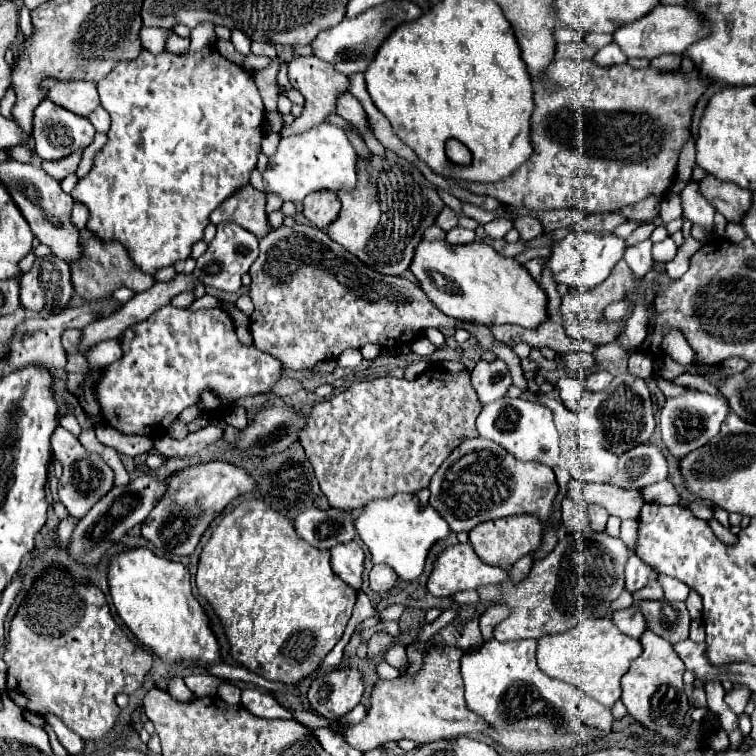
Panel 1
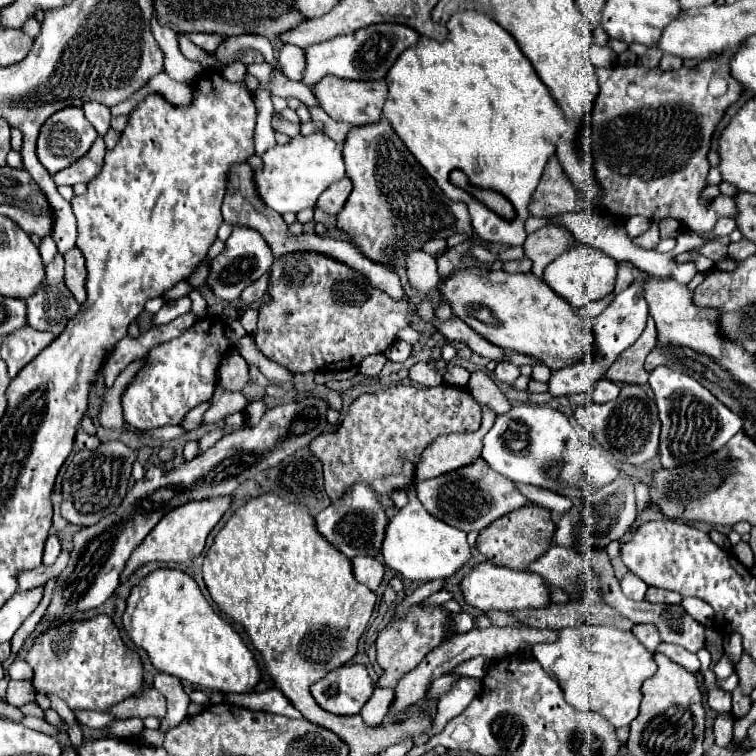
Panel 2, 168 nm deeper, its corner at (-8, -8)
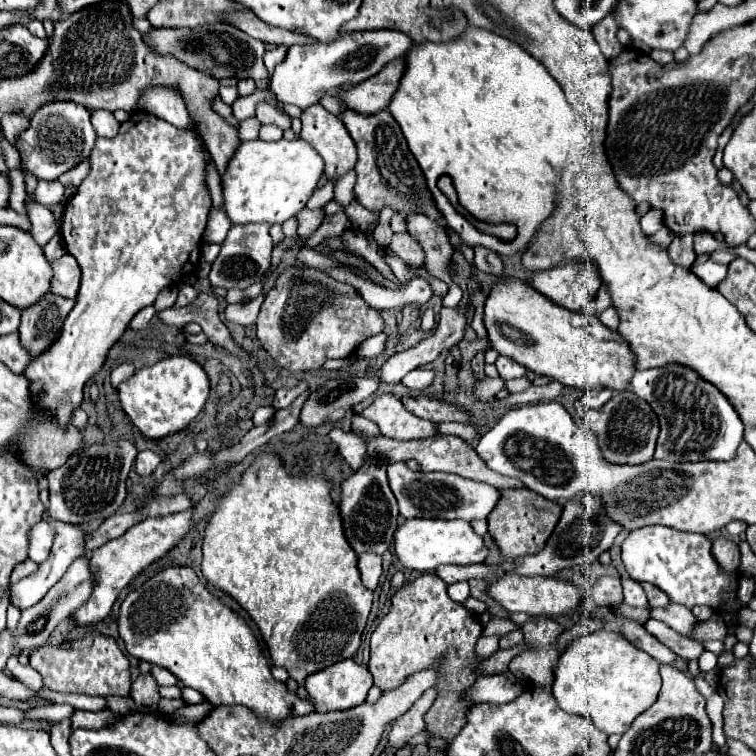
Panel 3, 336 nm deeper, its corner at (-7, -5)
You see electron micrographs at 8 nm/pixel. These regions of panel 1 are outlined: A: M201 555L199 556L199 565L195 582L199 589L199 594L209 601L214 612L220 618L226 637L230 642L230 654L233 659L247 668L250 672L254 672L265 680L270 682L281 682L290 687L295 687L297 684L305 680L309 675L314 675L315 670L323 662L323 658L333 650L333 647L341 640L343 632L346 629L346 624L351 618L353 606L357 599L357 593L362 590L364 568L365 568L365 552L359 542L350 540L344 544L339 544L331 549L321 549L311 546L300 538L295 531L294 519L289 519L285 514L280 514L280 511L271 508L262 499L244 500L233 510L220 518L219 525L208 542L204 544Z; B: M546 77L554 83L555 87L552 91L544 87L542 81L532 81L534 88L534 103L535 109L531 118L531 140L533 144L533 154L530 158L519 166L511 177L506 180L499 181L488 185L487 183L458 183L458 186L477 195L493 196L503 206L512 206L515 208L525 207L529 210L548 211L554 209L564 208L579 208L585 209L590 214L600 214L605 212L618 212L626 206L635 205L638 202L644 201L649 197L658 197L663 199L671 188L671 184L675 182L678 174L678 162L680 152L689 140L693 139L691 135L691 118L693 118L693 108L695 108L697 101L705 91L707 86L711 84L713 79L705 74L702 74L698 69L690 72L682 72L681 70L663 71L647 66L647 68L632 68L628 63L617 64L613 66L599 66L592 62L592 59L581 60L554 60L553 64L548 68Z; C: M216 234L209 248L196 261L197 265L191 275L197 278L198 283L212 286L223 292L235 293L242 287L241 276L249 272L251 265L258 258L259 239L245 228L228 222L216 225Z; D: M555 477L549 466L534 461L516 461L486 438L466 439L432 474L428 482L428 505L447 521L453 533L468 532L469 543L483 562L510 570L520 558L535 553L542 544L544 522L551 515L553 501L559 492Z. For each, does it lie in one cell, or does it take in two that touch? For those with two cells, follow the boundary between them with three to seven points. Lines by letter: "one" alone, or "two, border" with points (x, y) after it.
A: two, border (330, 549), (331, 569), (356, 593)
B: one
C: one
D: two, border (543, 522), (536, 515), (530, 513), (514, 513), (481, 521), (468, 532)

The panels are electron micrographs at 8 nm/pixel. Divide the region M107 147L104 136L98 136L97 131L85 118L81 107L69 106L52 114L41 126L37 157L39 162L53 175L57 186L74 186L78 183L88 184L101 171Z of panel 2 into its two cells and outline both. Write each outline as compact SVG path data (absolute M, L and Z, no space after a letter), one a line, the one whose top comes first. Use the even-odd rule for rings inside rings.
M65 107L52 114L41 126L36 149L37 157L44 169L47 169L48 174L59 173L60 170L83 158L97 137L97 131L85 118L84 110L81 107Z
M98 136L83 158L60 170L59 173L52 174L53 181L57 186L68 185L72 187L78 183L88 184L101 171L106 149L104 136Z

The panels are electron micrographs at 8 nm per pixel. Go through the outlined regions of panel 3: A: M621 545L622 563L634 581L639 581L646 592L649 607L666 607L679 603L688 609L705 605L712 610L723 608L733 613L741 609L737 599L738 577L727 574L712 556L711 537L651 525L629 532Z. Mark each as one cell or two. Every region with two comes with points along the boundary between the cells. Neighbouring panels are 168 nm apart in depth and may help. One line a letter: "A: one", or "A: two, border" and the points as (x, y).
A: two, border (641, 583), (647, 581), (654, 584), (671, 602)

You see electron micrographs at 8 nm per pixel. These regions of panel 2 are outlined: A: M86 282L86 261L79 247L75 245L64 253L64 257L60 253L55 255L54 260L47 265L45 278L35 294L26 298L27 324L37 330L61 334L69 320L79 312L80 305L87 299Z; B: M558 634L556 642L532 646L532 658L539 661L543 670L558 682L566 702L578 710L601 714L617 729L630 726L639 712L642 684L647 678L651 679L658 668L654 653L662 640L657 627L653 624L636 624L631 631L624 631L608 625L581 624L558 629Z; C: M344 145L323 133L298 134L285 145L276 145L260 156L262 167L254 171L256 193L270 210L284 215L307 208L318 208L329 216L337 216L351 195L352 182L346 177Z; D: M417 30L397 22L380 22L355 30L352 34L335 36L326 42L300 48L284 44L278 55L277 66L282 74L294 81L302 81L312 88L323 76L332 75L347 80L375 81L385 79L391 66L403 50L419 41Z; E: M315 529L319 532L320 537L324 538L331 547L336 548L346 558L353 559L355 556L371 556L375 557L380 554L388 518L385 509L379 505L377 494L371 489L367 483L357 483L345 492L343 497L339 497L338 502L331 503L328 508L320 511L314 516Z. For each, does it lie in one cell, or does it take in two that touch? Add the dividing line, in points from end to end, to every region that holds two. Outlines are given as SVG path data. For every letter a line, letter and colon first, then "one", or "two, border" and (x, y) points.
A: two, border (64, 257), (64, 283), (74, 299), (80, 304)
B: two, border (631, 631), (641, 643), (653, 654)
C: two, border (345, 177), (333, 182), (318, 196), (315, 202), (316, 207)
D: two, border (304, 48), (305, 66), (302, 80)
E: one

